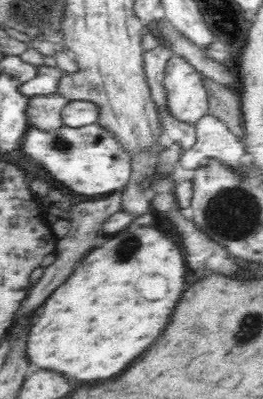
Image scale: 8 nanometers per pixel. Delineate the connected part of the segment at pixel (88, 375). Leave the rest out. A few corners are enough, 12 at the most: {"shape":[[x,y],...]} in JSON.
{"shape":[[155,227],[85,255],[29,329],[73,381],[159,339],[185,257]]}

